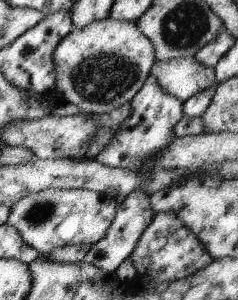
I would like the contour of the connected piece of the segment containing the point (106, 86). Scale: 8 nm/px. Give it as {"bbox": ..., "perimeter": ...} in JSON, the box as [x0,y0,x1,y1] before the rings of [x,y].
{"bbox":[52,18,155,115],"perimeter":[[[103,18],[95,20],[83,28],[74,28],[66,34],[55,46],[52,52],[54,88],[58,90],[63,100],[76,106],[79,111],[87,114],[100,115],[108,113],[113,108],[128,103],[150,74],[150,68],[155,62],[154,50],[148,38],[141,34],[136,22]]]}

